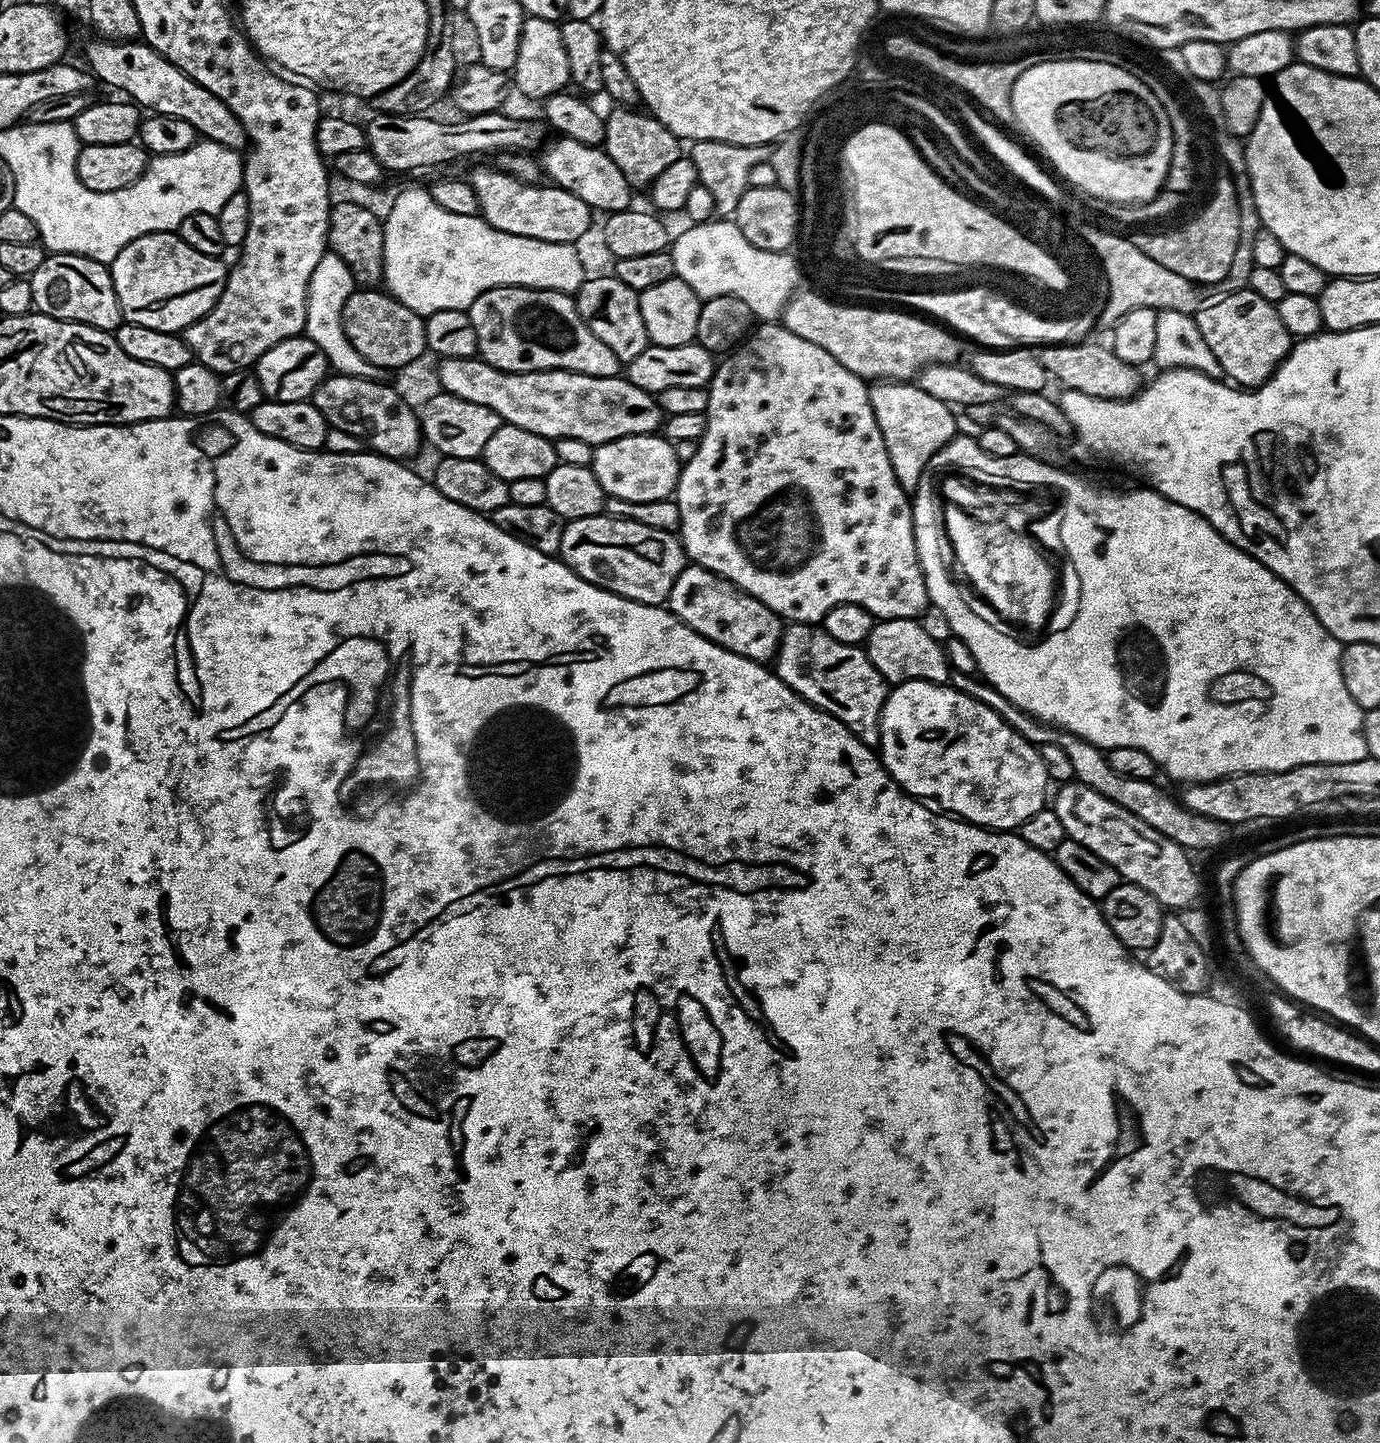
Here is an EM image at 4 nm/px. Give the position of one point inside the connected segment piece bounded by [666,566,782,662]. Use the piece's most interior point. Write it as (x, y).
(723, 613)

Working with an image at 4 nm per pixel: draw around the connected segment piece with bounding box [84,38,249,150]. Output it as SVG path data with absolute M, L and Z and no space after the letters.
M95 38L88 44L84 56L88 59L87 67L93 77L123 94L129 101L135 102L141 109L149 113L170 114L174 118L183 118L190 122L194 130L205 140L213 140L227 148L244 150L249 147L248 135L238 122L236 115L222 102L222 98L214 98L206 86L198 86L194 78L190 78L178 66L174 66L162 54L158 54L150 45L143 42L117 42Z

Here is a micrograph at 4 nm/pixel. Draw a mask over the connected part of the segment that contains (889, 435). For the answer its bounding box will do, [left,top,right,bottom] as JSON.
[868,380,958,490]

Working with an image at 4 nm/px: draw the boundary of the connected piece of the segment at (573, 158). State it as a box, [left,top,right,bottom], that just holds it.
[542,136,633,214]

